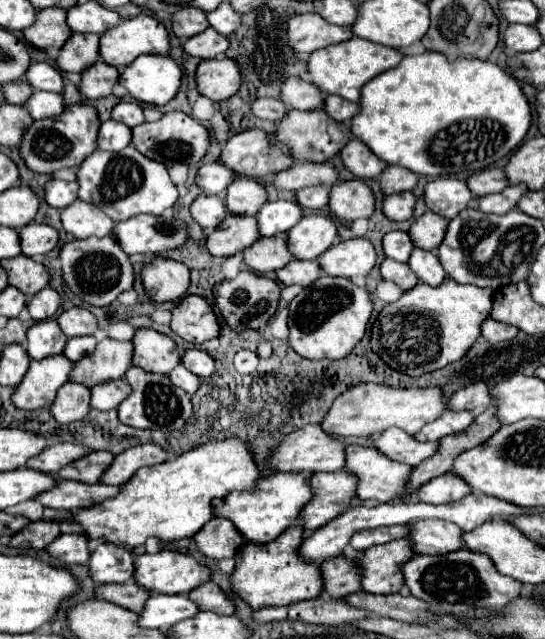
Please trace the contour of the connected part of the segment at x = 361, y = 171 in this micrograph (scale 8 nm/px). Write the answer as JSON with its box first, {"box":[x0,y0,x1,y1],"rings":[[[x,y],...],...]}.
{"box":[340,139,386,179],"rings":[[[350,139],[348,145],[340,151],[342,165],[358,179],[378,179],[386,163],[378,159],[362,141]]]}

